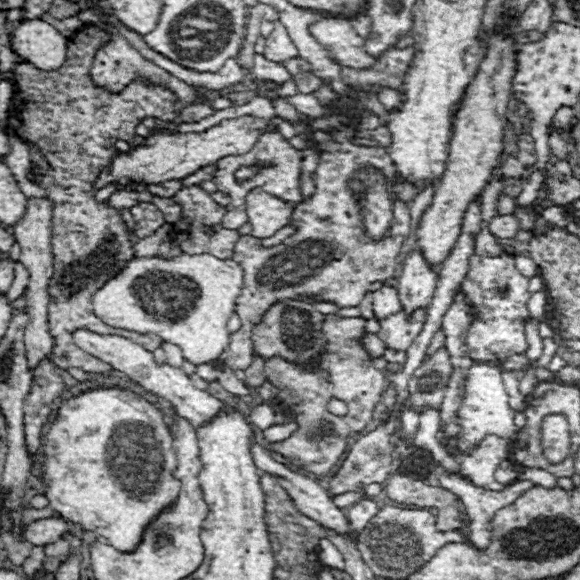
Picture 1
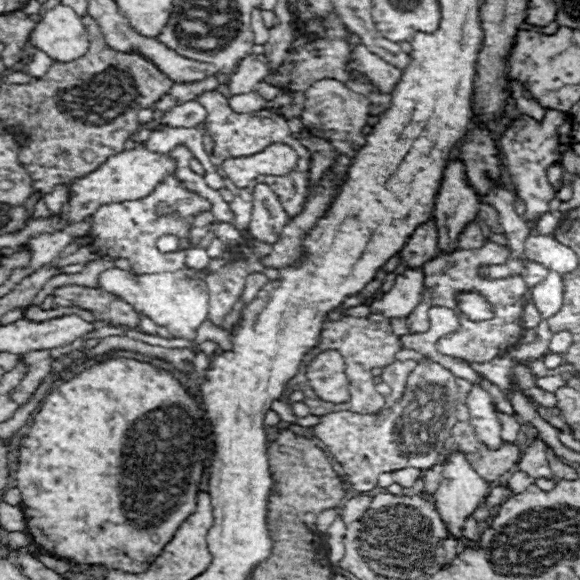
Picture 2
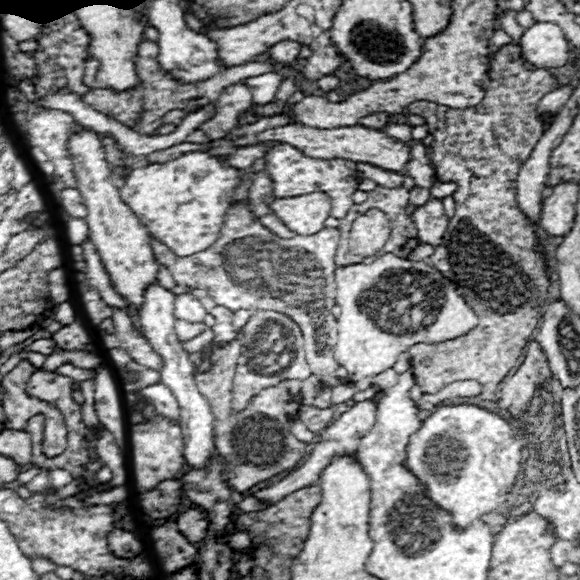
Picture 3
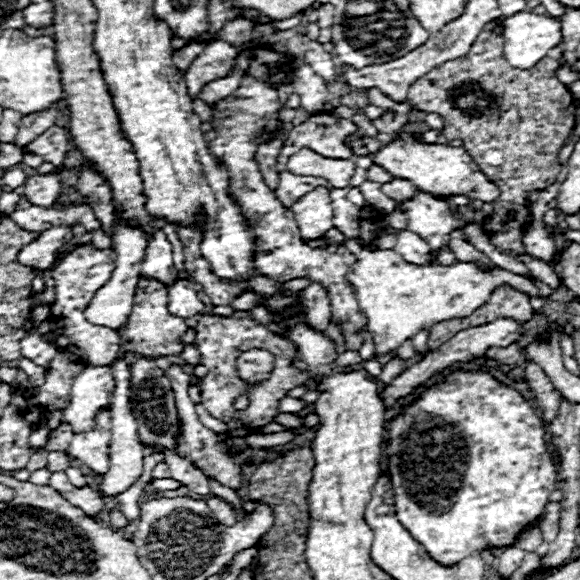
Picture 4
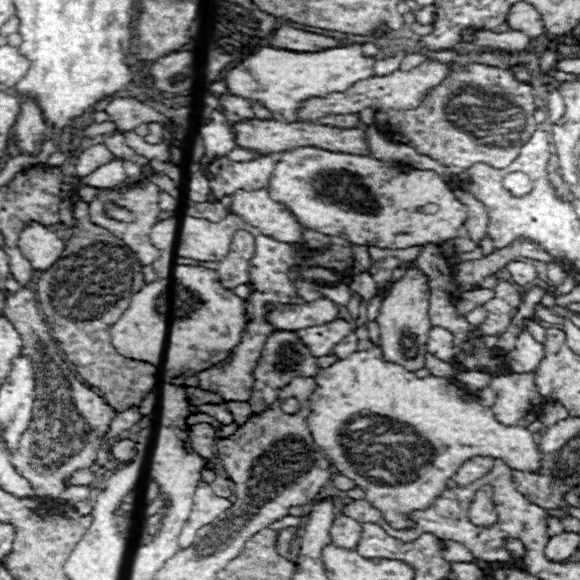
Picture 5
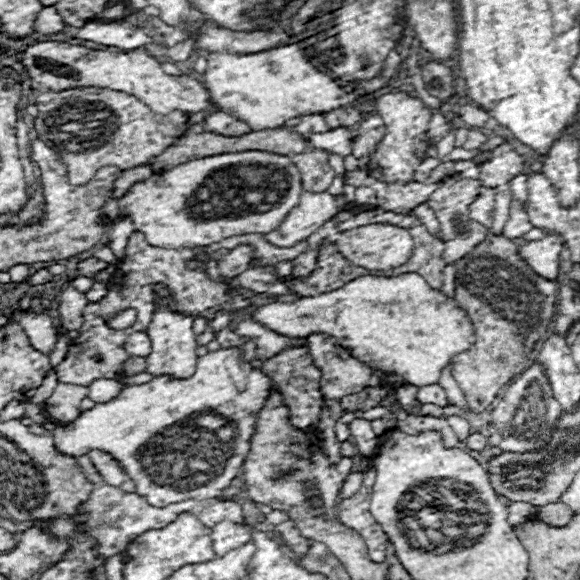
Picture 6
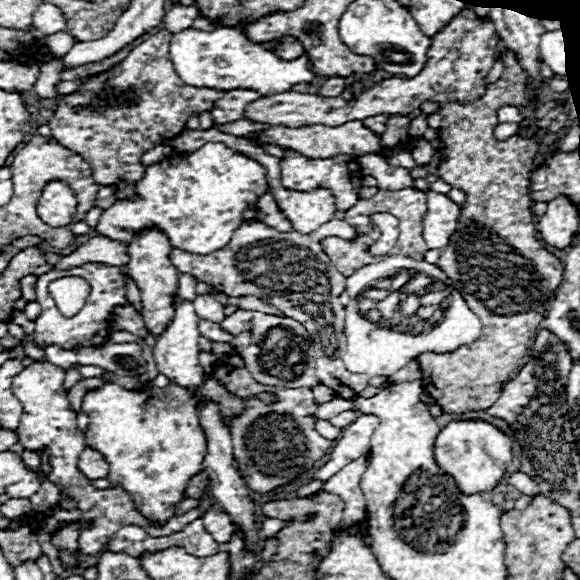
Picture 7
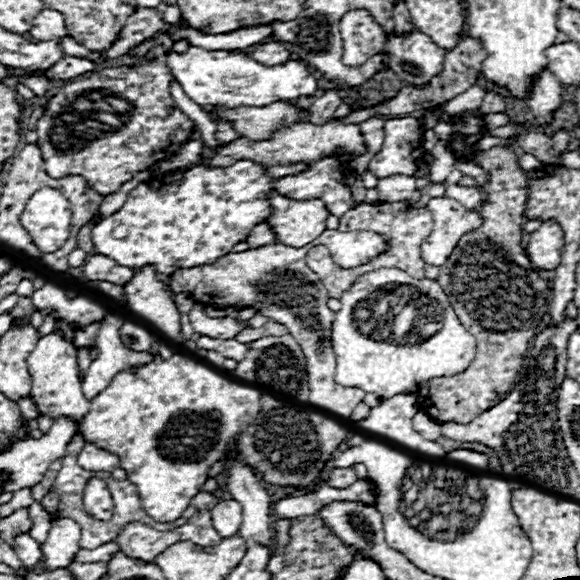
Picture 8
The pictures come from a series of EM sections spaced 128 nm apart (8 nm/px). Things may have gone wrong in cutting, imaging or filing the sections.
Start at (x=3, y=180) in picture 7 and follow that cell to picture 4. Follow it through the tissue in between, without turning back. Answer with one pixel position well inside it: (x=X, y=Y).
(x=32, y=126)

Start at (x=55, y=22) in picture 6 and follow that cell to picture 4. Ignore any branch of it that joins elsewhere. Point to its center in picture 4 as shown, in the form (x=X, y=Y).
(x=38, y=14)

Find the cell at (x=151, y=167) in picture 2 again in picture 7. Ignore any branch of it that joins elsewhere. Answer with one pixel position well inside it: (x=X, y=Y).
(x=352, y=139)

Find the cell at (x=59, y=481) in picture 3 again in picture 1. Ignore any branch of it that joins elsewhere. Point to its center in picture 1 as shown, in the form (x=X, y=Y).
(x=481, y=505)

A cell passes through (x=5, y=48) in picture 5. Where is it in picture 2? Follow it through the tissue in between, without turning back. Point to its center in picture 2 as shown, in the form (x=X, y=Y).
(x=61, y=34)

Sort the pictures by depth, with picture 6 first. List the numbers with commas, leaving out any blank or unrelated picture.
6, 5, 8, 7, 3, 1, 4, 2

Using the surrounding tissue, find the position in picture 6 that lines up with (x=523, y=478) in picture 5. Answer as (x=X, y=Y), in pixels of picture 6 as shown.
(x=50, y=479)

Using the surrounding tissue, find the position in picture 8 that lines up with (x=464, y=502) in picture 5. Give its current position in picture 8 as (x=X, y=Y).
(x=112, y=491)

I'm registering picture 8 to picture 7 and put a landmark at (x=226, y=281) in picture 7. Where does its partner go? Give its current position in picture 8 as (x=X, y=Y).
(x=219, y=297)

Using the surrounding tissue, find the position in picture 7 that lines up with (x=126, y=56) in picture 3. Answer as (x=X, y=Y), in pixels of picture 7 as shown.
(x=142, y=51)

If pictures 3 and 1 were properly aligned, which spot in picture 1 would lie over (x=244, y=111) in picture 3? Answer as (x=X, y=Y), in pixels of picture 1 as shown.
(x=323, y=108)

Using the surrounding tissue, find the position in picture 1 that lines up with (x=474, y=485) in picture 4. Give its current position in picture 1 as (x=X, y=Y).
(x=105, y=485)

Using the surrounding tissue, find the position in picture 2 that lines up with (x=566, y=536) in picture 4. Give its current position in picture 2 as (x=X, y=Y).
(x=13, y=536)

